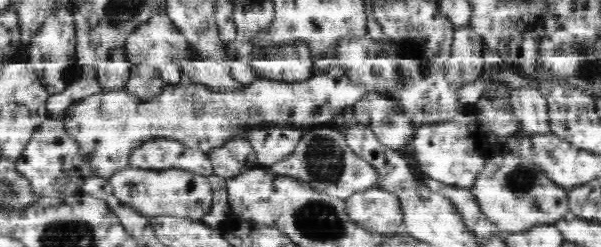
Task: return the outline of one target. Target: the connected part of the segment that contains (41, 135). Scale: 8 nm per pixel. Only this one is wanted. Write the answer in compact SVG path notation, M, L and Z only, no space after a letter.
M57 116L55 119L47 117L47 121L41 123L25 146L21 157L16 160L16 167L17 172L29 180L30 186L38 196L56 200L78 194L87 177L93 177L91 169L87 167L87 160L81 156L79 146L65 130L63 116Z

